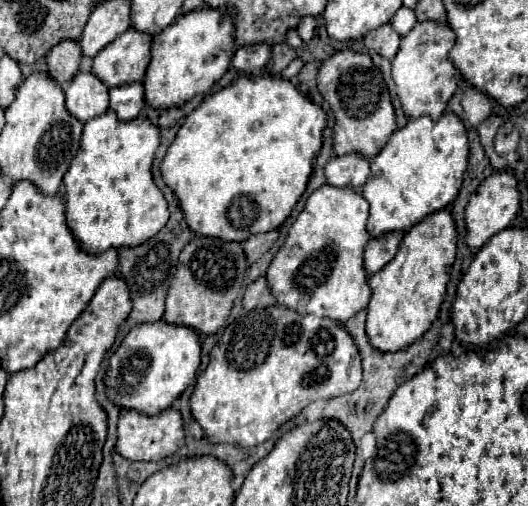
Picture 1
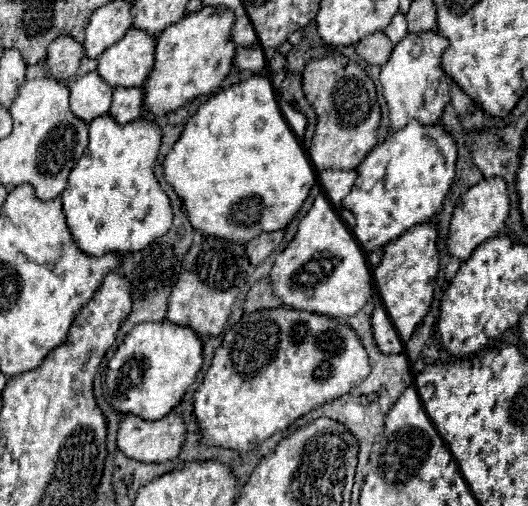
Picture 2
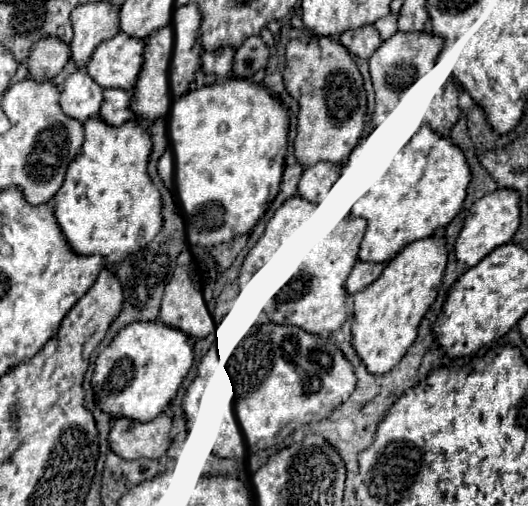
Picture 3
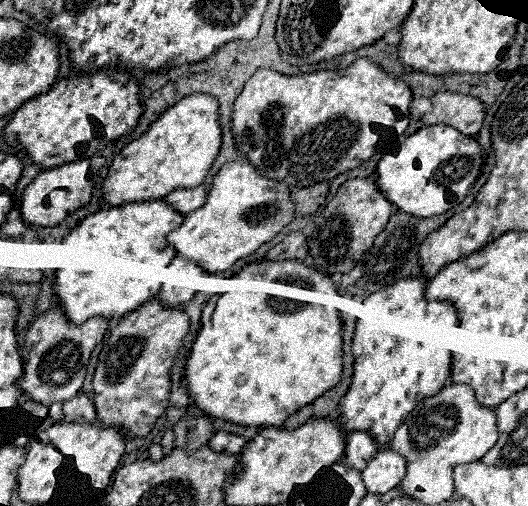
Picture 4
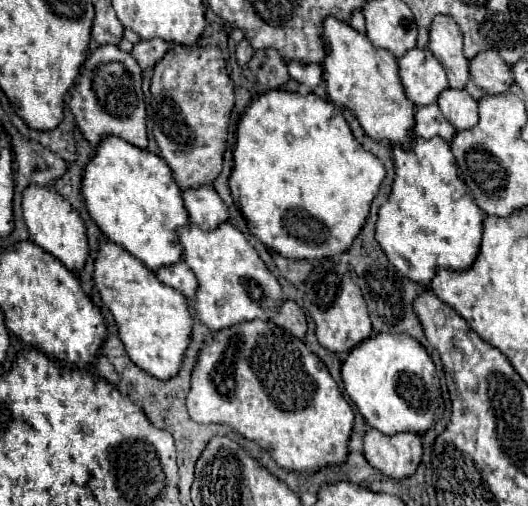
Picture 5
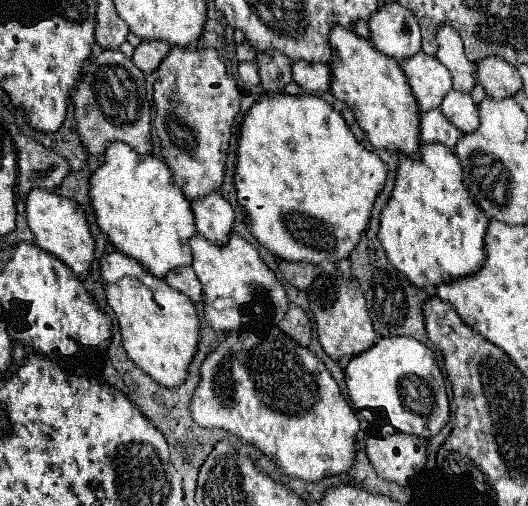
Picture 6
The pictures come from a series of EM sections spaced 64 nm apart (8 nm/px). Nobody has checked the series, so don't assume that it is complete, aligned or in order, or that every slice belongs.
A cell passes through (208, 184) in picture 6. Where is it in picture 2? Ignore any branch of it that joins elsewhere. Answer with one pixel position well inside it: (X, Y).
(349, 125)

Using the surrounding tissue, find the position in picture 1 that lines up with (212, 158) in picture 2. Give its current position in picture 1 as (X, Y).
(203, 163)

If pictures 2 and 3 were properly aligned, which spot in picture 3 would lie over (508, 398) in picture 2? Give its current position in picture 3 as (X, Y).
(515, 398)

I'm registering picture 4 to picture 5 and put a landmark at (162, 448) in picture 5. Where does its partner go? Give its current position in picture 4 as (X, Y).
(244, 25)

